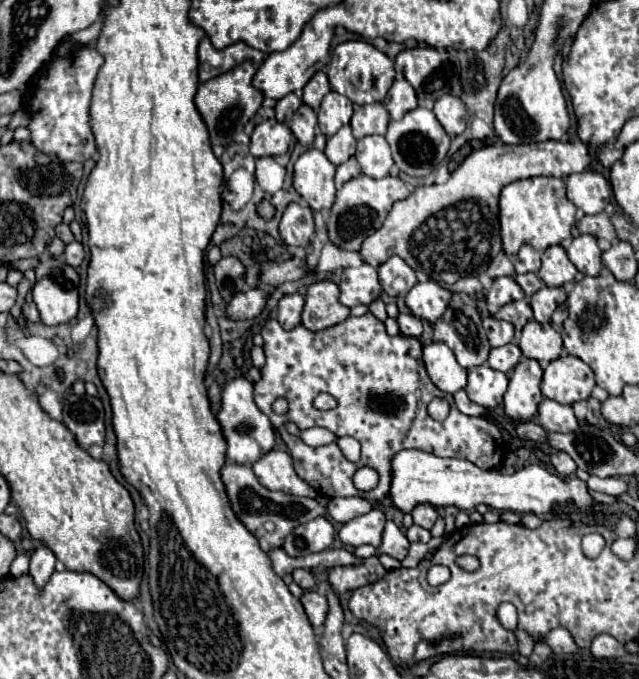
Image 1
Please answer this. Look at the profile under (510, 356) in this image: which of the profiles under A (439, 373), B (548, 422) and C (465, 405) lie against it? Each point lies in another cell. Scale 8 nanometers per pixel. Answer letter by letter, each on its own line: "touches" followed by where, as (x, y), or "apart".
A: apart
B: apart
C: apart

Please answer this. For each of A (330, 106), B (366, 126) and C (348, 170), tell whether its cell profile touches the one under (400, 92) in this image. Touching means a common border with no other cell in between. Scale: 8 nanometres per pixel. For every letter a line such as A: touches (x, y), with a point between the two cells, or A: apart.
A: apart
B: touches (387, 111)
C: apart

